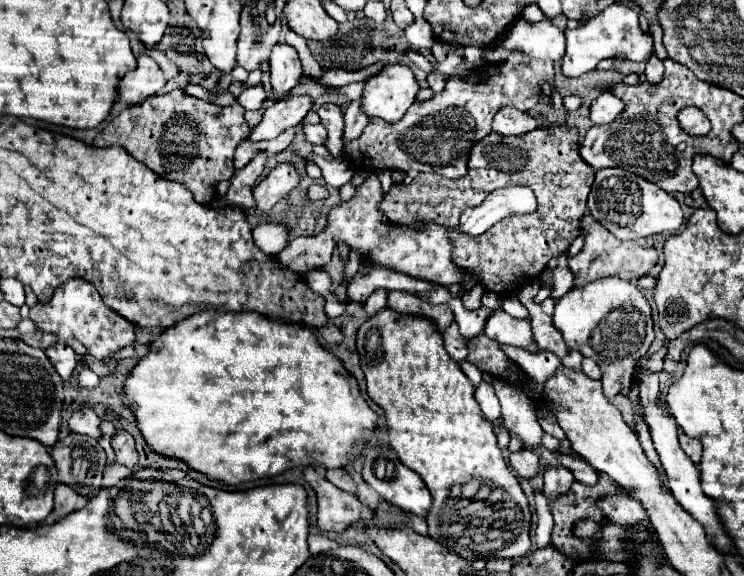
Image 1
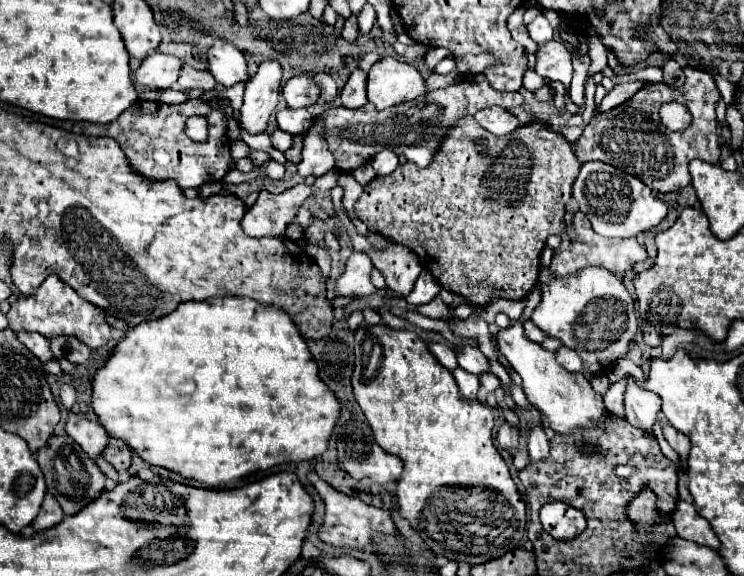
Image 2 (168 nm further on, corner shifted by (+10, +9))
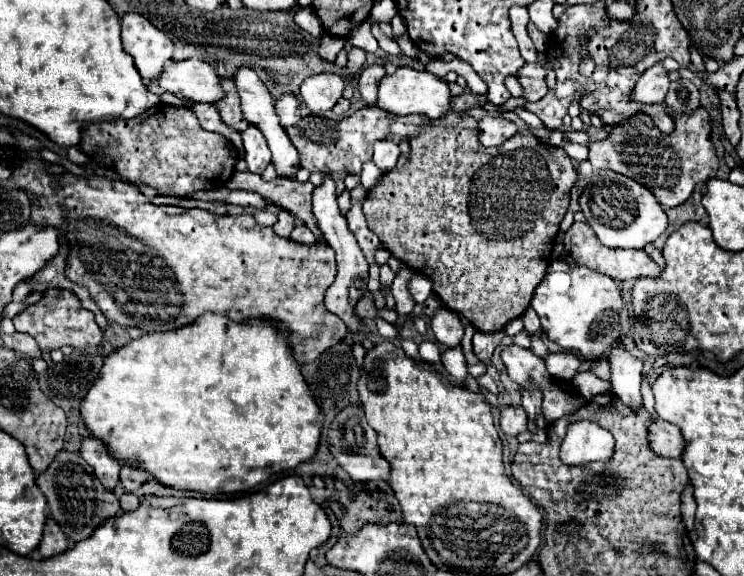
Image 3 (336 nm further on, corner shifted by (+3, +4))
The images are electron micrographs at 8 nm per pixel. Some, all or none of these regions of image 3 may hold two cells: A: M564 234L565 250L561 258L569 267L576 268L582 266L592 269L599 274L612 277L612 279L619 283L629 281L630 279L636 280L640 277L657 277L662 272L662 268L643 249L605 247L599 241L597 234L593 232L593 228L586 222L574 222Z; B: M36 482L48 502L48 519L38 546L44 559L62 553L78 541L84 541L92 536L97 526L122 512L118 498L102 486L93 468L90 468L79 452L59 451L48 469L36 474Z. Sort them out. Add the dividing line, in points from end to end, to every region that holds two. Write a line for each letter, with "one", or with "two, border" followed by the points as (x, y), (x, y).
A: one
B: two, border (48, 517), (50, 516), (61, 527), (71, 544)

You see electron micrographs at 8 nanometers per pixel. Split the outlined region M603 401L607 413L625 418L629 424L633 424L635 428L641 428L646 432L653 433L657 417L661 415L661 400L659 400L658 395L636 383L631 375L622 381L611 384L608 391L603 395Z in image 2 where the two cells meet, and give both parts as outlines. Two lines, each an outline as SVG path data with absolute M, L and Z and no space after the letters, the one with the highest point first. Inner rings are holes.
M633 376L626 378L627 385L624 393L624 411L625 419L629 424L633 424L635 428L641 428L646 432L653 433L653 427L657 417L661 415L661 400L655 392L651 392L643 385L636 383Z
M622 379L622 381L611 384L608 391L604 393L603 401L607 413L613 414L613 416L625 418L624 393L627 383L626 379Z

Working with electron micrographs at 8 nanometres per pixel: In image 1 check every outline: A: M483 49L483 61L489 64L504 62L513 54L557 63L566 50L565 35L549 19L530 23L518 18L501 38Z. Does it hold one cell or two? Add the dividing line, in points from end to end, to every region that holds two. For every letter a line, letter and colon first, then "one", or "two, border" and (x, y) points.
A: one

